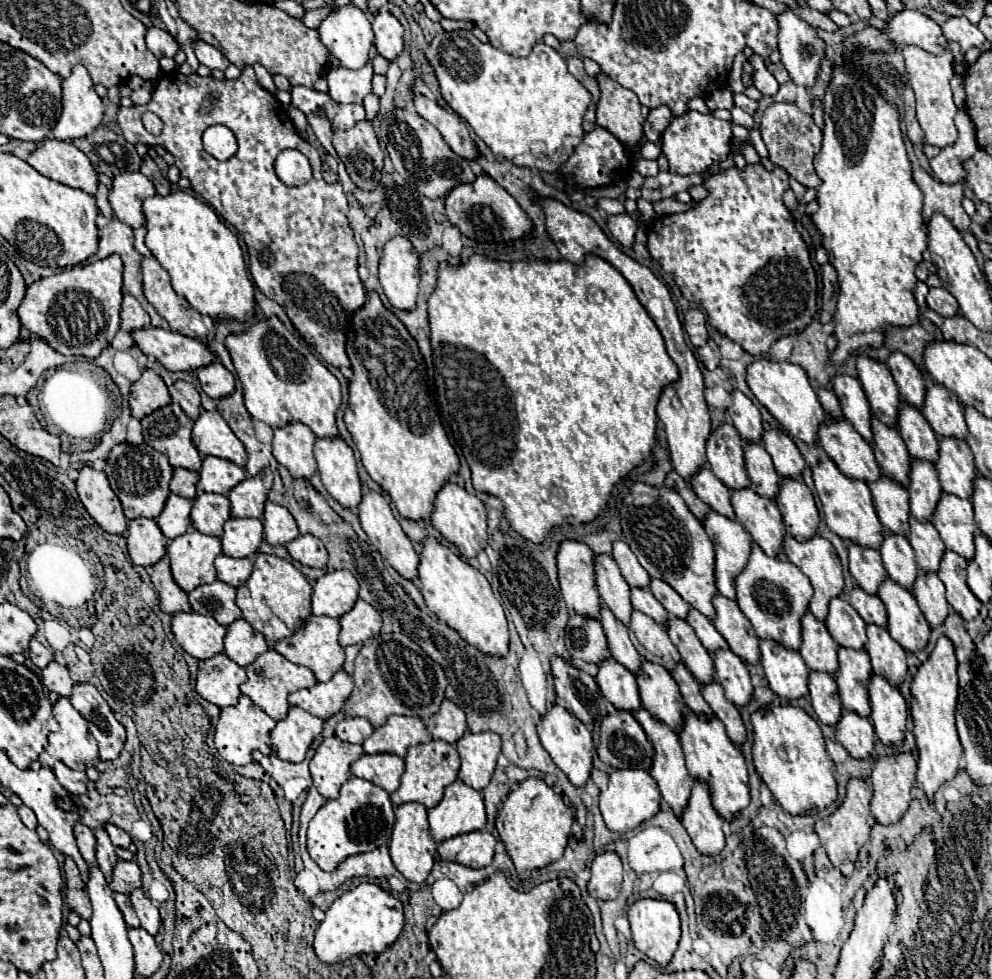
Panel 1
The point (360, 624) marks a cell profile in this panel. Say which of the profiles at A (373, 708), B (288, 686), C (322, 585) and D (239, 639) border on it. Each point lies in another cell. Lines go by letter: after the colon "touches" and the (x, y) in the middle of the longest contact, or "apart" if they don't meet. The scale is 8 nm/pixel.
A: touches (370, 638)
B: apart
C: touches (349, 609)
D: apart

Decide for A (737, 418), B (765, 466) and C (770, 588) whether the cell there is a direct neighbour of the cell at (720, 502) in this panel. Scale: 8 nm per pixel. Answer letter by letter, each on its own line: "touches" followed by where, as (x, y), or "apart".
A: apart
B: apart
C: apart

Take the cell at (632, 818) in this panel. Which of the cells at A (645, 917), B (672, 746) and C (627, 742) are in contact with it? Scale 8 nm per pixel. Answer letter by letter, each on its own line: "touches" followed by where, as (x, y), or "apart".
A: apart
B: touches (657, 785)
C: touches (631, 767)

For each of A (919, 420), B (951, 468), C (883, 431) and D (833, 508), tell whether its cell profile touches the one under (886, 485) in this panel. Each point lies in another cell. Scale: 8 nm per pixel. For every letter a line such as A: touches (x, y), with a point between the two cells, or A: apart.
A: apart
B: apart
C: touches (894, 478)
D: touches (874, 506)

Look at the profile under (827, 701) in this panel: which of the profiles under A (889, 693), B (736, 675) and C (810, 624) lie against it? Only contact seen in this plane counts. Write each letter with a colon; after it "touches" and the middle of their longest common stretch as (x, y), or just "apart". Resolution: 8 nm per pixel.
A: apart
B: apart
C: touches (823, 671)

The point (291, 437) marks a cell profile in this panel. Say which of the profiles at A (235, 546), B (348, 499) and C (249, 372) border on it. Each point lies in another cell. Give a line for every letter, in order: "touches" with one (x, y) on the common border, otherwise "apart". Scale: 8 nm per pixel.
A: apart
B: touches (313, 454)
C: touches (304, 424)

